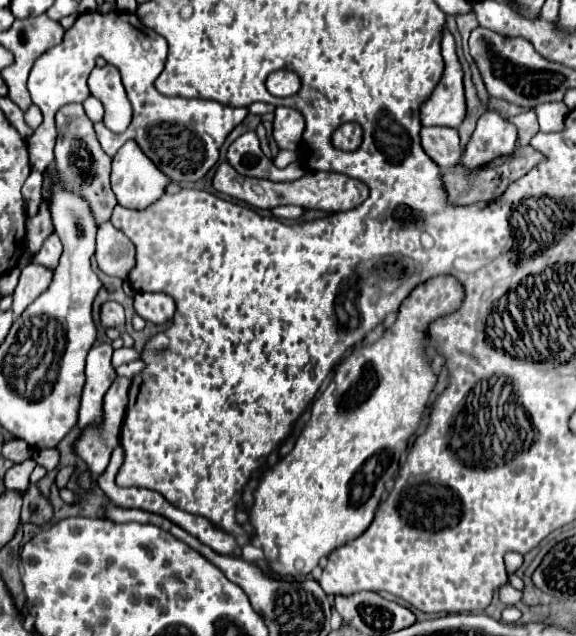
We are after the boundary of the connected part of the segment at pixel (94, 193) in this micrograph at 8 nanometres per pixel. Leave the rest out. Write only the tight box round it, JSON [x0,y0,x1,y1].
[54,103,116,223]

